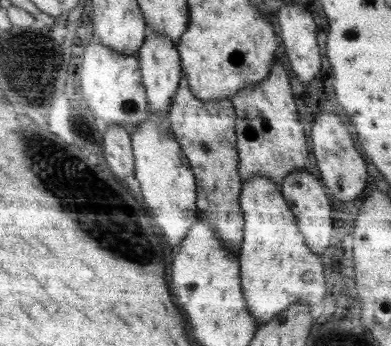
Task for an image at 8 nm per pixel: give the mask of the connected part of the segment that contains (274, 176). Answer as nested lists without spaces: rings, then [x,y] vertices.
[[[277,58],[272,60],[269,74],[255,86],[245,85],[232,99],[236,114],[236,147],[239,155],[238,173],[245,182],[255,175],[265,175],[281,190],[281,181],[292,170],[308,169],[307,163],[311,160],[311,151],[307,149],[307,137],[297,116],[297,106],[291,92],[291,82],[287,70],[279,63]]]

